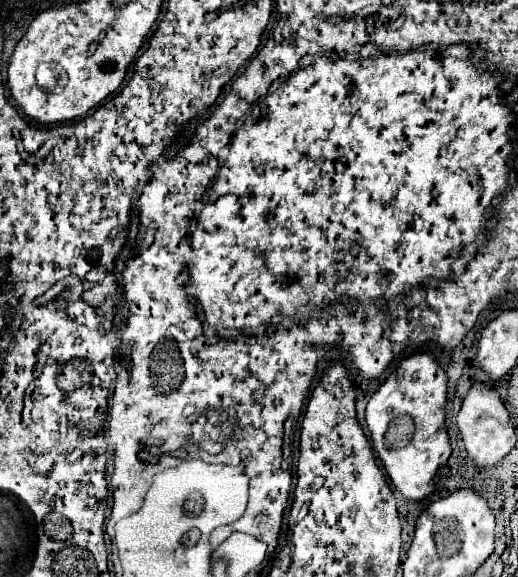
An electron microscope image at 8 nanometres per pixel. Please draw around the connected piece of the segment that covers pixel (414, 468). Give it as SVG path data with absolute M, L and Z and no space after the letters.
M414 352L400 360L398 368L380 384L366 406L366 424L372 447L382 460L392 484L408 500L424 500L430 496L436 486L434 478L438 470L444 468L450 458L450 438L444 424L446 382L446 372L432 352Z

